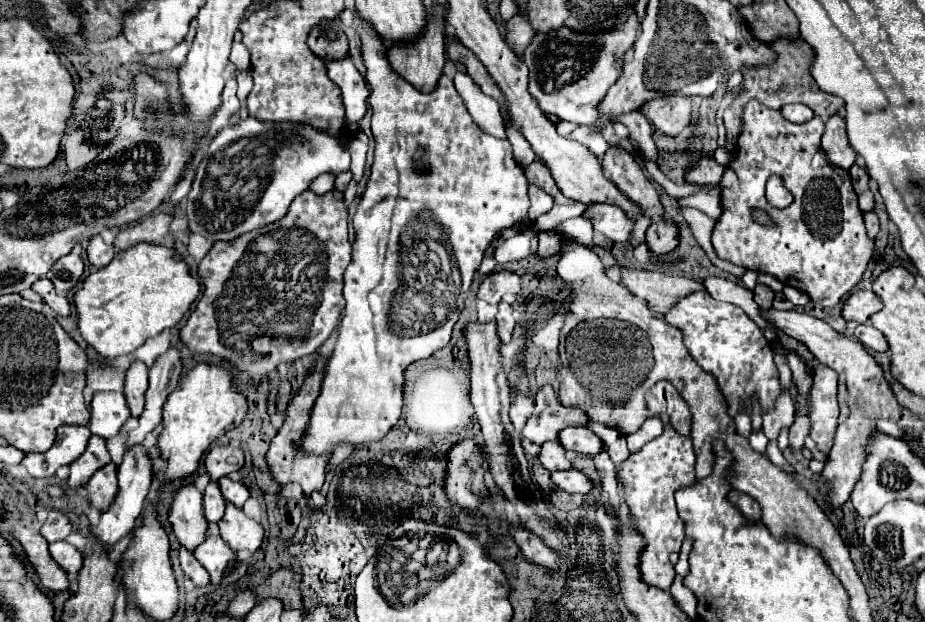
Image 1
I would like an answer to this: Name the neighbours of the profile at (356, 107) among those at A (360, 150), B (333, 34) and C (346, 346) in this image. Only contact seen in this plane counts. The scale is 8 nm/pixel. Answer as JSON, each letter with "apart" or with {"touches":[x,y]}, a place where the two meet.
{"A":"apart","B":{"touches":[336,59]},"C":{"touches":[368,88]}}

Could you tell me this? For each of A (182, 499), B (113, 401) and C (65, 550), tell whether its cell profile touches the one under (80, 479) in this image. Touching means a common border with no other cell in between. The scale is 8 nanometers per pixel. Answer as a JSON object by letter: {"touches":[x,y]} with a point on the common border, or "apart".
{"A":"apart","B":{"touches":[99,436]},"C":"apart"}

